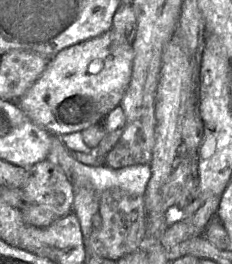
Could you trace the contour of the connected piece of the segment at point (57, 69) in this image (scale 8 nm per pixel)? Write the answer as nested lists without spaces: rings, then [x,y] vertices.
[[[110,30],[98,37],[69,46],[47,64],[46,69],[32,87],[16,102],[26,116],[53,136],[81,132],[102,122],[107,114],[120,105],[131,79],[134,52],[132,43]]]

